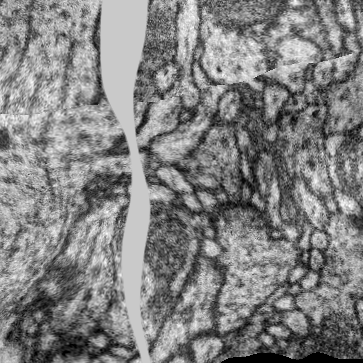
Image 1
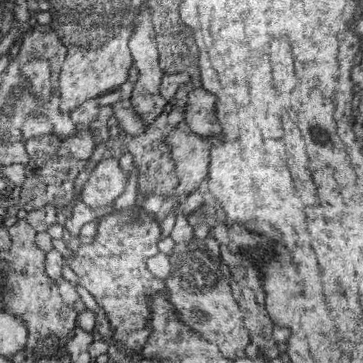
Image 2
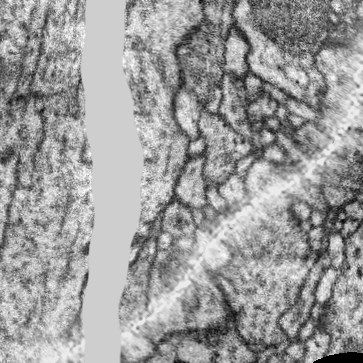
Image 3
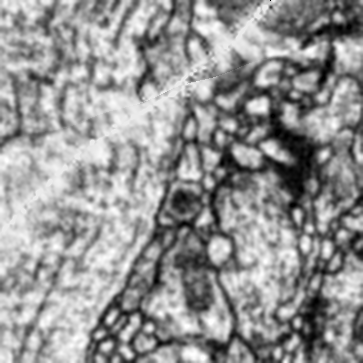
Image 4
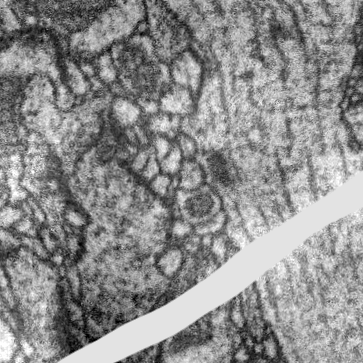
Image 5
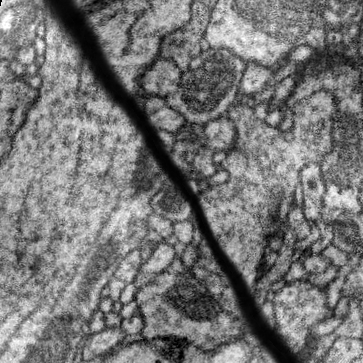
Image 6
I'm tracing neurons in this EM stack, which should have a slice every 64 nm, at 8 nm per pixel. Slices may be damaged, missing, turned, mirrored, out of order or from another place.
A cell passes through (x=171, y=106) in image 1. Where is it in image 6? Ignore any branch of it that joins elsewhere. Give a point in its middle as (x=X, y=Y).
(x=163, y=79)

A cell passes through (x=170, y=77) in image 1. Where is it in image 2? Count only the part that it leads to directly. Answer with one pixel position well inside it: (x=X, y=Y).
(x=169, y=84)

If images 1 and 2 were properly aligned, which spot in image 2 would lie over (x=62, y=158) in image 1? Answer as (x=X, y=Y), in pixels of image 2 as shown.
(x=270, y=153)

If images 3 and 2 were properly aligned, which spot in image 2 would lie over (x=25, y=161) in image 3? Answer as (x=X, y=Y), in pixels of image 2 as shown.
(x=309, y=145)

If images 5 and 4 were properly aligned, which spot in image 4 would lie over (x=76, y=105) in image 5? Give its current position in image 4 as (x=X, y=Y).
(x=307, y=101)

